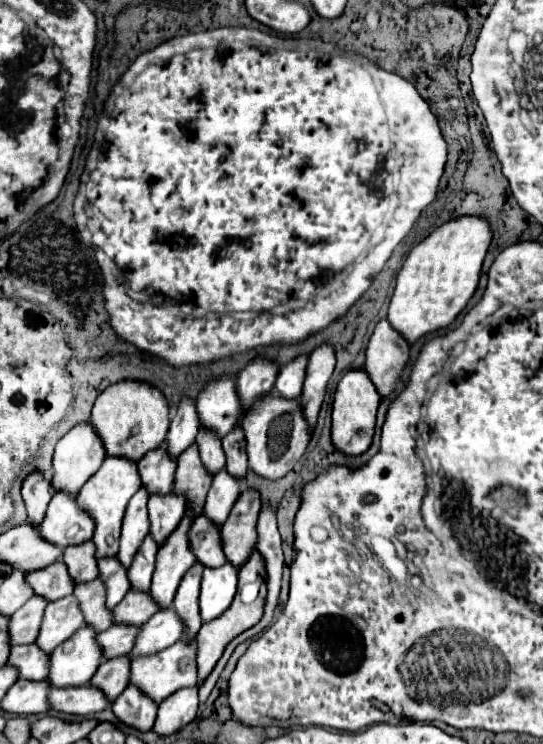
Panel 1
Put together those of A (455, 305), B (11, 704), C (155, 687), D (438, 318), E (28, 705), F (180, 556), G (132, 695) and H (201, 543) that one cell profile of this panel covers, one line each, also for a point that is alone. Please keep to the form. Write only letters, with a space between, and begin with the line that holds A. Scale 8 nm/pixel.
A D
B E
C
F
G
H

